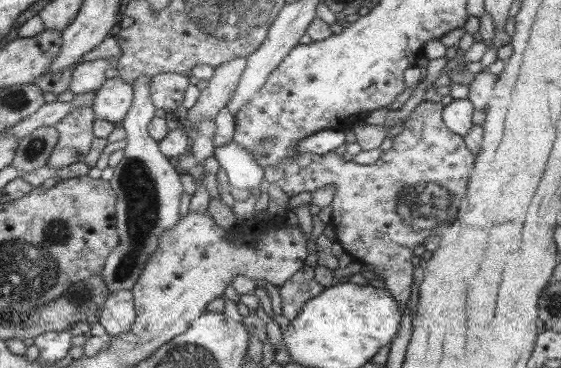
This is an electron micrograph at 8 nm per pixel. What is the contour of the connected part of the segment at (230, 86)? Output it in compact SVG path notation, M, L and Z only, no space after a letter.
M247 56L227 61L213 71L207 87L201 90L199 100L188 111L187 120L191 122L191 130L206 118L214 119L218 112L226 107L231 93L239 85L238 81L245 68L247 68Z

